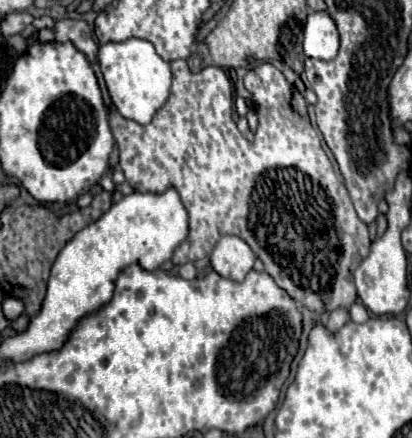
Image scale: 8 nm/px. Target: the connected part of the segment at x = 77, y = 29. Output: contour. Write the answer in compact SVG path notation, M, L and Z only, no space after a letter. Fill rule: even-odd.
M73 18L55 20L53 32L55 32L55 40L57 42L71 40L81 52L85 52L85 56L89 58L89 62L95 62L95 56L97 56L99 46L95 44L95 40L91 36L91 28L89 28L87 22L73 20Z

